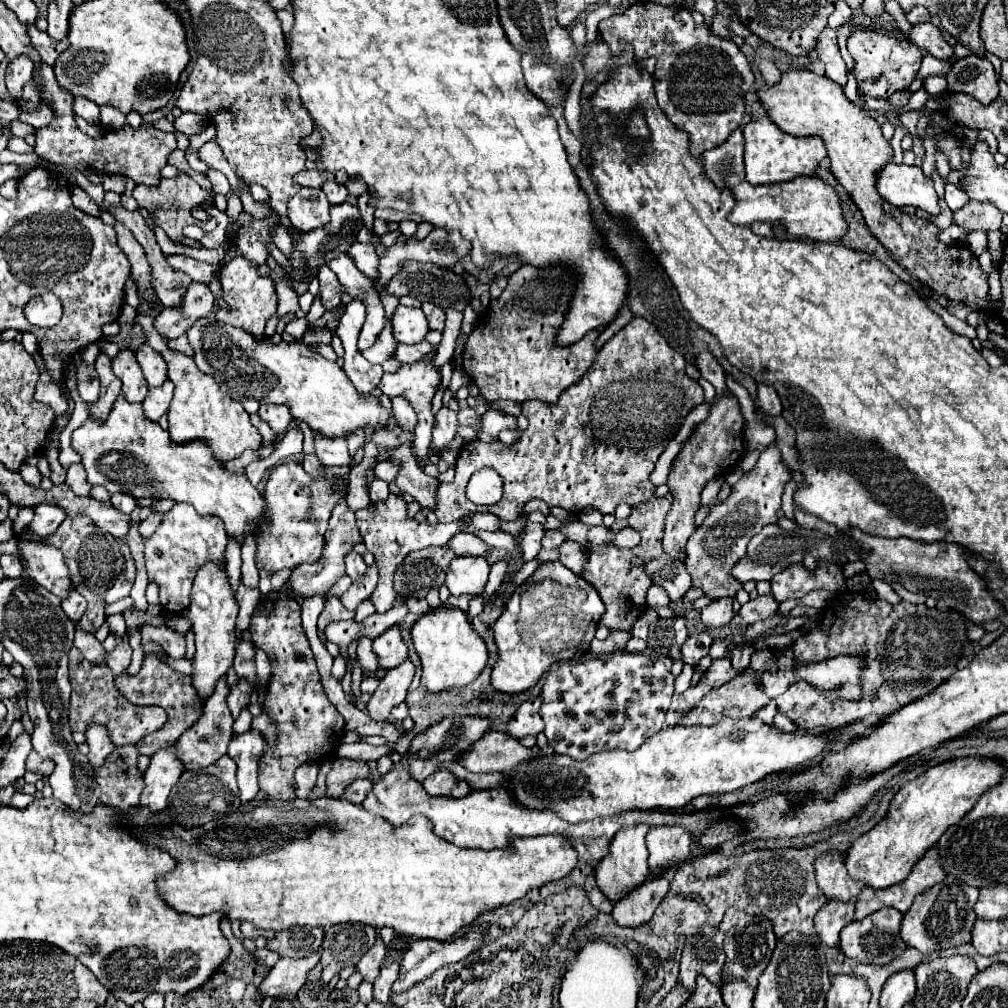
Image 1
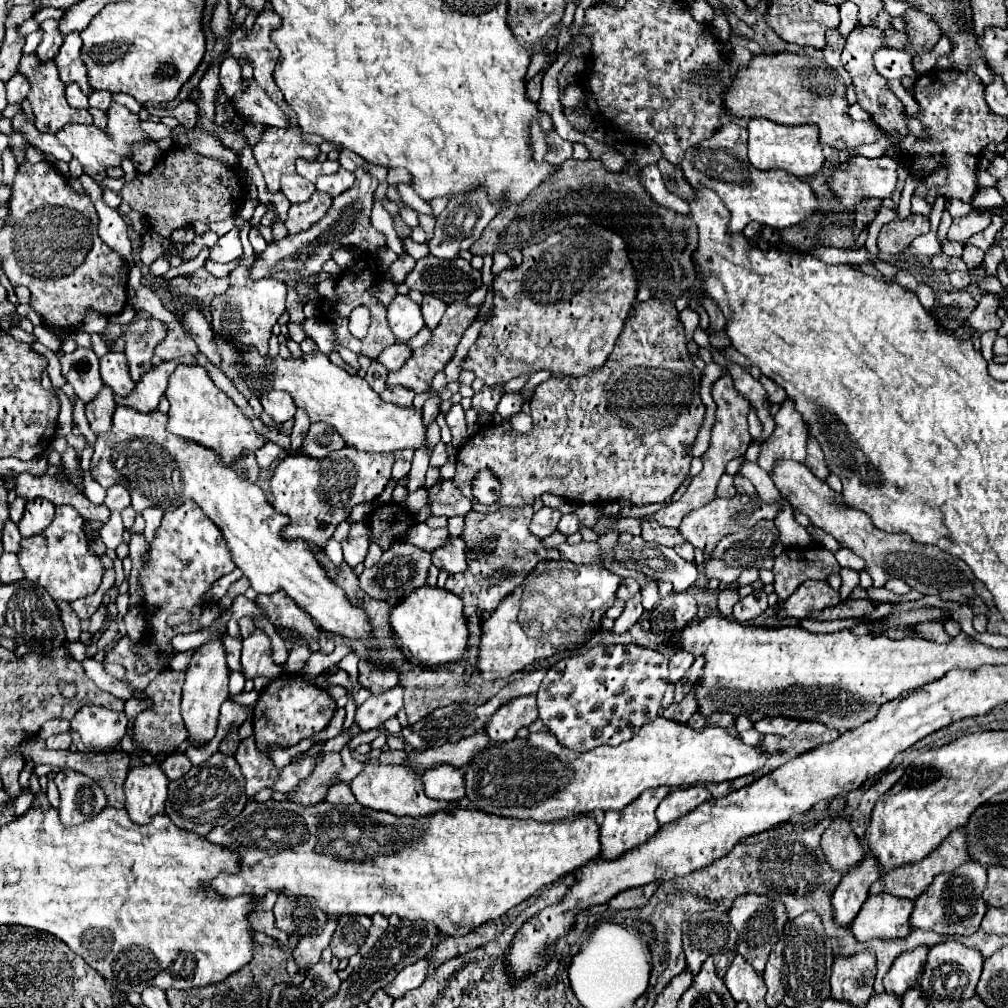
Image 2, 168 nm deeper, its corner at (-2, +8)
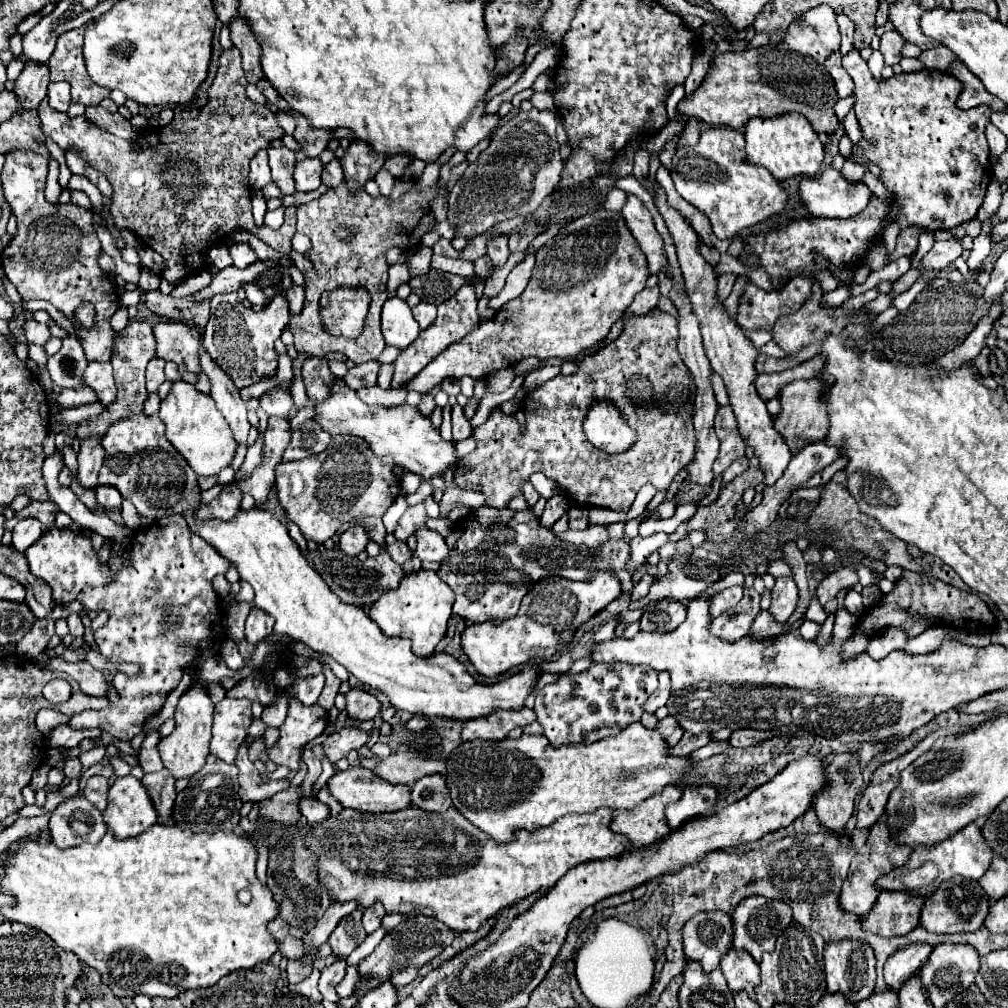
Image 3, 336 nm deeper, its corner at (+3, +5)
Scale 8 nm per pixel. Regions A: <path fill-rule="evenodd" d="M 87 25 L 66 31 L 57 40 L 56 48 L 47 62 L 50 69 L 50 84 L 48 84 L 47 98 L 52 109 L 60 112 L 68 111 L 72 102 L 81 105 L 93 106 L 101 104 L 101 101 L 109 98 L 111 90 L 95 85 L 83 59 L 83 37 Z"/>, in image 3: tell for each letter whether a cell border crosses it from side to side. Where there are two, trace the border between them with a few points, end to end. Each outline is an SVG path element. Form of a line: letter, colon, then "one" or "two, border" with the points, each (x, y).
A: two, border (51, 82), (65, 81), (70, 86), (70, 95), (73, 101)

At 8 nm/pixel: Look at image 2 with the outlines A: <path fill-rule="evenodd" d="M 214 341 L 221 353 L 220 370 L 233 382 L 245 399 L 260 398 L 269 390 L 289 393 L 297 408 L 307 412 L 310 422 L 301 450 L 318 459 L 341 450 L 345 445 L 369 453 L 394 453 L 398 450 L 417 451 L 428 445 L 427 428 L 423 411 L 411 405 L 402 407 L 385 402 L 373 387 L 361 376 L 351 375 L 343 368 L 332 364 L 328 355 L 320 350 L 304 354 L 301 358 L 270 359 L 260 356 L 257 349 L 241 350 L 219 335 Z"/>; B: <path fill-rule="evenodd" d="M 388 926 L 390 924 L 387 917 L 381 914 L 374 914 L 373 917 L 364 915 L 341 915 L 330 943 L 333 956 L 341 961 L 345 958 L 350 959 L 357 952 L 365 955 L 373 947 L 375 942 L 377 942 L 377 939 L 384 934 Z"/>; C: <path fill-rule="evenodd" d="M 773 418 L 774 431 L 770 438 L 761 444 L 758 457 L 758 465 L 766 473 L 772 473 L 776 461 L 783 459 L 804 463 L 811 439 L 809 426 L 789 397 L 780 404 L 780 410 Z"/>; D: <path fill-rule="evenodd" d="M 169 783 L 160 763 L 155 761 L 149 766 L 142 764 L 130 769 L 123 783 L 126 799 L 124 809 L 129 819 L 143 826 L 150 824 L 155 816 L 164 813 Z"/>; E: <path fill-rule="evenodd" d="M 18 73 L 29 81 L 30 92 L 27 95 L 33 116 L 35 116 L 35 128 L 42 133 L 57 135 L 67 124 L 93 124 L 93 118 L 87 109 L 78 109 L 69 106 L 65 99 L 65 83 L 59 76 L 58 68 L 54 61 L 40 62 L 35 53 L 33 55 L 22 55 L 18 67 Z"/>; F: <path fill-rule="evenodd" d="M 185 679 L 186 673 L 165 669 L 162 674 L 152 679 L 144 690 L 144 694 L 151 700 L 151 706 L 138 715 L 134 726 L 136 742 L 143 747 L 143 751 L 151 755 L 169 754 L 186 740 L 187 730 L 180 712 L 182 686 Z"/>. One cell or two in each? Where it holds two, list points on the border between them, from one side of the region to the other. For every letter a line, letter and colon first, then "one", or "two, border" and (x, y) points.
A: two, border (312, 423), (321, 421), (332, 426), (346, 444)
B: two, border (370, 917), (371, 924), (367, 929), (366, 938), (359, 949), (360, 951)
C: one
D: one
E: one
F: one

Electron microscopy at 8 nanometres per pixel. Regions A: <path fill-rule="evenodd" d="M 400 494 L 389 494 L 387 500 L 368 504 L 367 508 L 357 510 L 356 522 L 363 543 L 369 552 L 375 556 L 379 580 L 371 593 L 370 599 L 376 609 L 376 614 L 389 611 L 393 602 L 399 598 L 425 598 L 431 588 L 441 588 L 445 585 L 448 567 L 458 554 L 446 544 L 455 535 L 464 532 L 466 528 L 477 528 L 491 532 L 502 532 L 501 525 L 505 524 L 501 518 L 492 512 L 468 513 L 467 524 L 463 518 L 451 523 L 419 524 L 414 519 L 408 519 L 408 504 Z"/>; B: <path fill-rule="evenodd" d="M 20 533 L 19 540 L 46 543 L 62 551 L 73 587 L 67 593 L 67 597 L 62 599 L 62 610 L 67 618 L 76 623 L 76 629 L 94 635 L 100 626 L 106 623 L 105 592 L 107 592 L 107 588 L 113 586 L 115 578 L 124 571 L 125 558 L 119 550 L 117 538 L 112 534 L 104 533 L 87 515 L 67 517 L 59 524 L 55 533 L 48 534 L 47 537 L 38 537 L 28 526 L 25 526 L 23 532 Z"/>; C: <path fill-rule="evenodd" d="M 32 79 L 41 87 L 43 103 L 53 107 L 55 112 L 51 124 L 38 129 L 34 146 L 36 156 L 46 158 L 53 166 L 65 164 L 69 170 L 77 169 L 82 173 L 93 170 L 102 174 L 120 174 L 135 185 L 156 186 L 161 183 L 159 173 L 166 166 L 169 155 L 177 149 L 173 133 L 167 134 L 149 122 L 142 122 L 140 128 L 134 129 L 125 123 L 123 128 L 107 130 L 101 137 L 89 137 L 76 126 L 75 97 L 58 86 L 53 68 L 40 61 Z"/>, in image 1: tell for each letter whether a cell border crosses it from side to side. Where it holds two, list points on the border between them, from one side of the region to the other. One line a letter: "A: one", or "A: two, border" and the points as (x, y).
A: two, border (445, 545), (430, 545), (416, 549), (403, 559), (393, 576), (393, 587), (398, 596)
B: two, border (73, 588), (86, 601), (86, 608), (76, 623)
C: one

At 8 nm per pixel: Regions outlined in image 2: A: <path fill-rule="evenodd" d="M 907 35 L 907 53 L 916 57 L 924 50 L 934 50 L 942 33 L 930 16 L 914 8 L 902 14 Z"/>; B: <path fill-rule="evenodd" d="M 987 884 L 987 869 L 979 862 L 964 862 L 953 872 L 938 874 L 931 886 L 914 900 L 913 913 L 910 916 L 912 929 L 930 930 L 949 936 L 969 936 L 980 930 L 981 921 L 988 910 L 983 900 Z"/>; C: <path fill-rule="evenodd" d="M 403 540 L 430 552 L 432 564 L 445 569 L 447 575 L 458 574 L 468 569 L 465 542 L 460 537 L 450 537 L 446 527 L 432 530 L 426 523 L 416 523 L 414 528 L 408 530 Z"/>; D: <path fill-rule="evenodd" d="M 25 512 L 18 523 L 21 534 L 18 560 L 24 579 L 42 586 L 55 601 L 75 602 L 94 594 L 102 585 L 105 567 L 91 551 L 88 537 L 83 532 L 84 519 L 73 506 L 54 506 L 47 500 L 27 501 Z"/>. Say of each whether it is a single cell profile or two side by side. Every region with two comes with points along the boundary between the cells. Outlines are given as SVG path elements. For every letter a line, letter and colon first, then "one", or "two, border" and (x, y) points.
A: one
B: one
C: two, border (450, 537), (445, 544), (430, 552)
D: two, border (56, 507), (52, 519), (39, 533), (22, 538)

